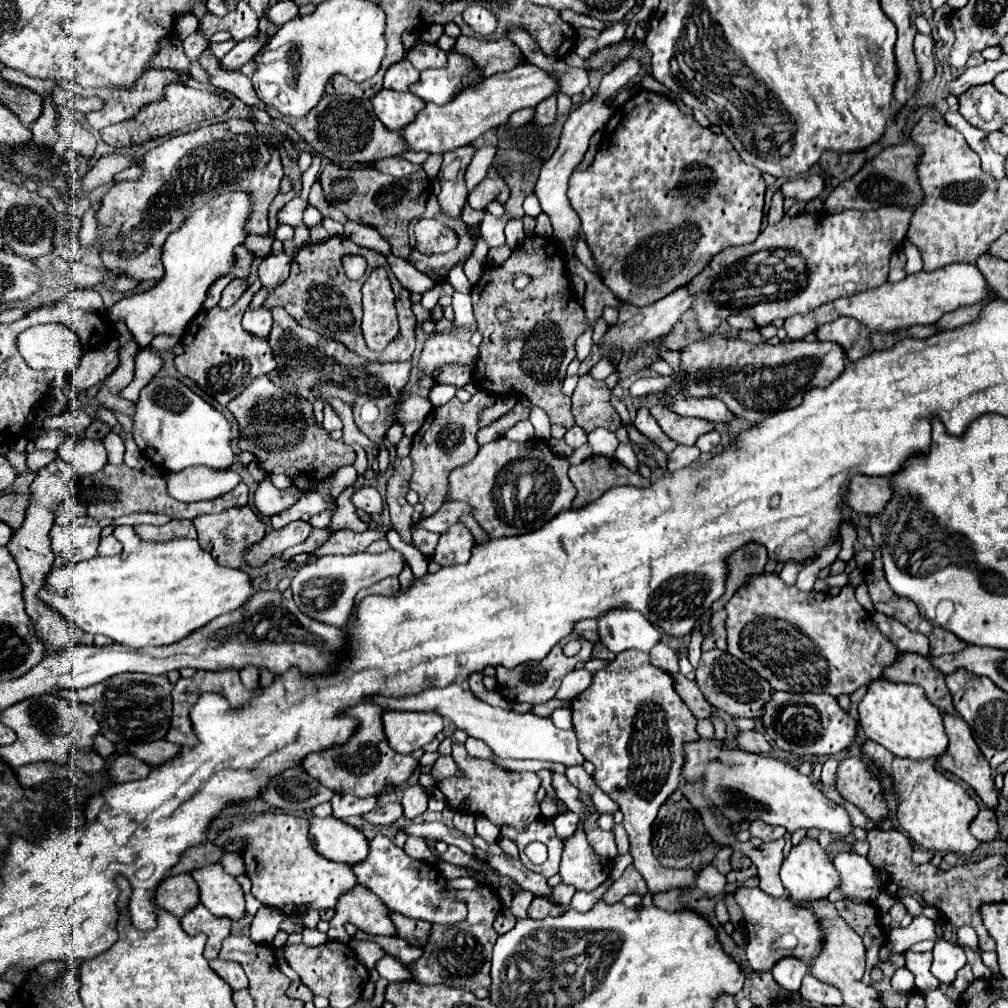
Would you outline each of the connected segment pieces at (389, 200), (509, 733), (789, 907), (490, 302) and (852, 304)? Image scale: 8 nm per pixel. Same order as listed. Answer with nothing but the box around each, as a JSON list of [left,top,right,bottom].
[[318,162,428,258],[372,684,584,764],[734,888,822,972],[472,236,586,428],[784,264,996,340]]

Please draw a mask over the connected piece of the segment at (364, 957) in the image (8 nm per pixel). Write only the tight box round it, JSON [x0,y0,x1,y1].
[350,938,384,970]

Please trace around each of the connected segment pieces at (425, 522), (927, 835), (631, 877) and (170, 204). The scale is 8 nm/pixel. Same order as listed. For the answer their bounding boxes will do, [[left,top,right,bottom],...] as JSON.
[[412,502,472,532],[862,740,980,854],[600,866,646,902],[98,120,282,280]]

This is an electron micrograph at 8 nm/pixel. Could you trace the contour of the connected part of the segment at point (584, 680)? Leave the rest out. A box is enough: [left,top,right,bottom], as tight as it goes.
[554,668,592,700]

